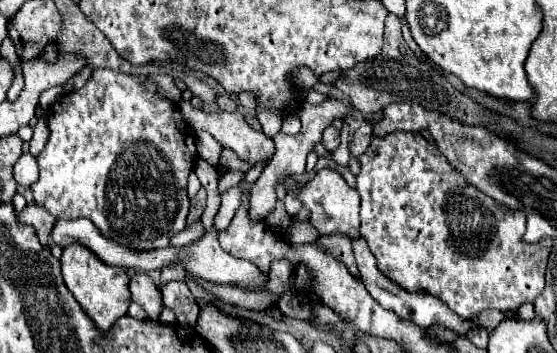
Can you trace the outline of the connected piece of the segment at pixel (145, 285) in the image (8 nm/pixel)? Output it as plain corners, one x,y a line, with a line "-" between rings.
142,271
134,273
130,279
130,293
132,293
132,301
142,305
150,315
150,319
160,317
160,307
164,307
164,303
162,303
160,287
154,283
152,277
148,277

